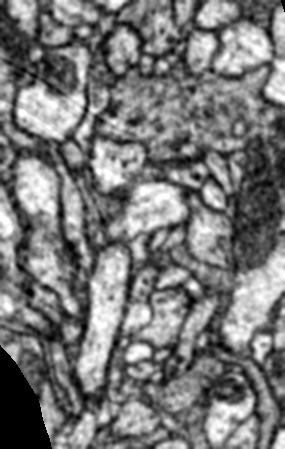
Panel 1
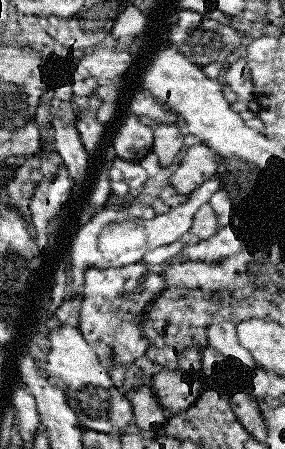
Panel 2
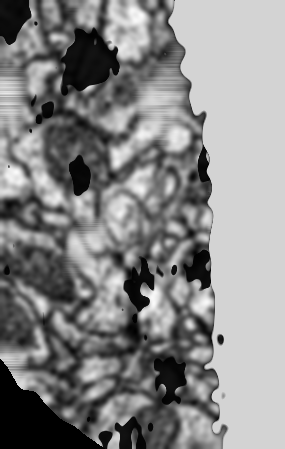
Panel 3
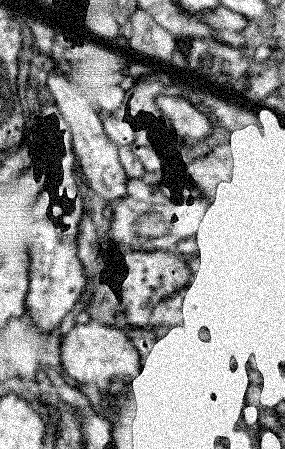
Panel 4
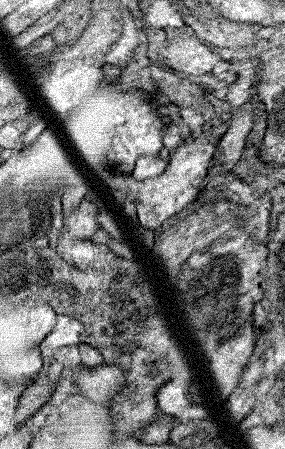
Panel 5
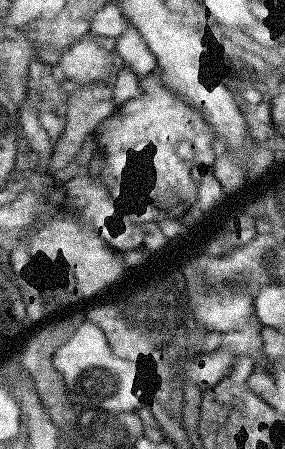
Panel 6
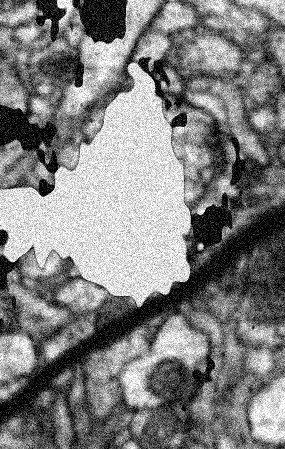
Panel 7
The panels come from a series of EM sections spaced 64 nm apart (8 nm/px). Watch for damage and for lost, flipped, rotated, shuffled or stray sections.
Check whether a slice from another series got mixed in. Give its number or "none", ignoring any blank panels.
none

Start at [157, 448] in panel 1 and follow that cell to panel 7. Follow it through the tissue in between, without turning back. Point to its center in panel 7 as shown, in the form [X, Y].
[177, 16]

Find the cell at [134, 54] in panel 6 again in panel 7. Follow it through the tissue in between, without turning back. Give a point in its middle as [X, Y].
[150, 51]

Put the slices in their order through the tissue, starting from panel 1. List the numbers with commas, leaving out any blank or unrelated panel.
1, 4, 2, 5, 3, 6, 7

